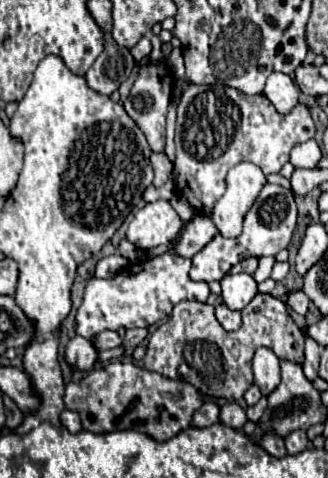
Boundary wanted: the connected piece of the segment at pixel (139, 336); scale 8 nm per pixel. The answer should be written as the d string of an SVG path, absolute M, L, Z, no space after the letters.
M129 328L125 332L125 348L127 348L127 354L131 354L143 340L147 338L147 328Z

